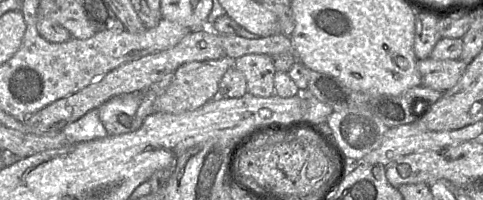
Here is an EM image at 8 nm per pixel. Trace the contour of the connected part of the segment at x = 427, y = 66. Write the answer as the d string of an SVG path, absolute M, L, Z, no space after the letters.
M431 57L417 61L417 69L421 76L421 85L445 92L451 89L461 78L467 64L460 59L435 60Z

